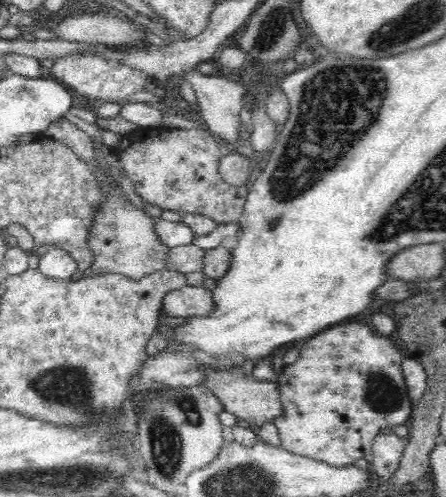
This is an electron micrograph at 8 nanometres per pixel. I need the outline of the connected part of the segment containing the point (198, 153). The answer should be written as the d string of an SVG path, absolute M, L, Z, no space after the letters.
M138 128L125 134L111 153L118 156L122 172L134 184L140 198L160 210L208 216L224 225L241 216L251 183L235 187L221 180L218 164L222 154L217 139L206 129Z

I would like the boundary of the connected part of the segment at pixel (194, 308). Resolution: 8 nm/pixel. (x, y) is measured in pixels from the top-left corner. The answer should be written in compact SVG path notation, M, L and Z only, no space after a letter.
M192 285L166 293L161 306L162 313L174 319L185 316L206 316L215 308L208 289Z

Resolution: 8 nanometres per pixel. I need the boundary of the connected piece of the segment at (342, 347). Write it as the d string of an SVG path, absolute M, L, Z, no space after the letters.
M366 323L338 324L303 342L298 360L285 366L277 379L283 413L272 424L278 429L281 447L338 468L353 465L358 458L364 459L364 454L372 451L373 442L382 428L402 426L413 414L414 404L401 367L403 360L394 343L388 337L378 335Z

